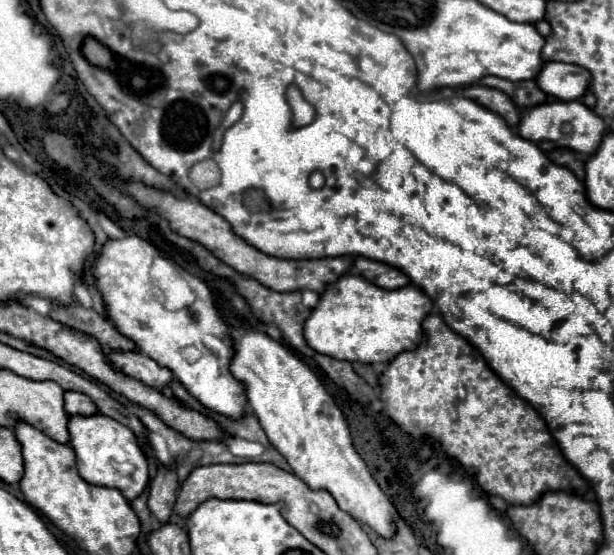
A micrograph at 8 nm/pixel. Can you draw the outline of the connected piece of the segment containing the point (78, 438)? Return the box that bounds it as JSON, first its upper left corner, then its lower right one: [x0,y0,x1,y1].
[63,392,149,500]

